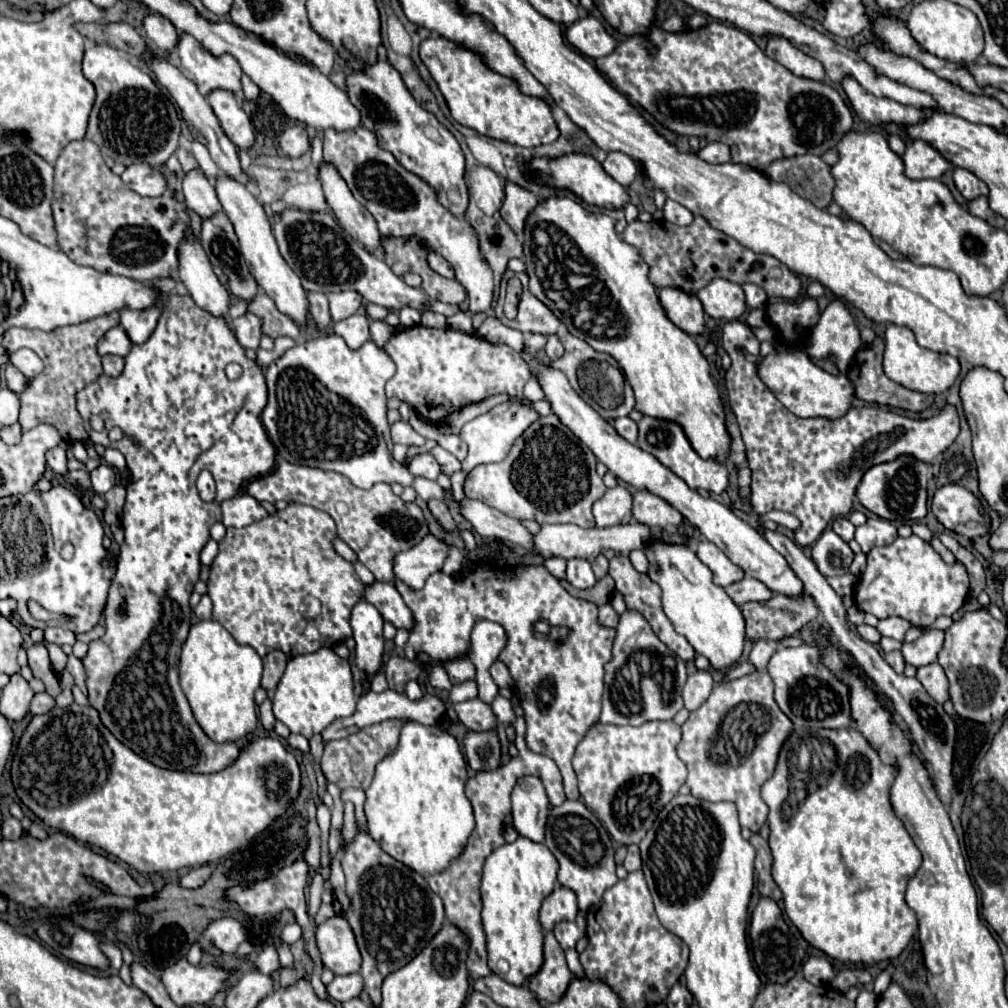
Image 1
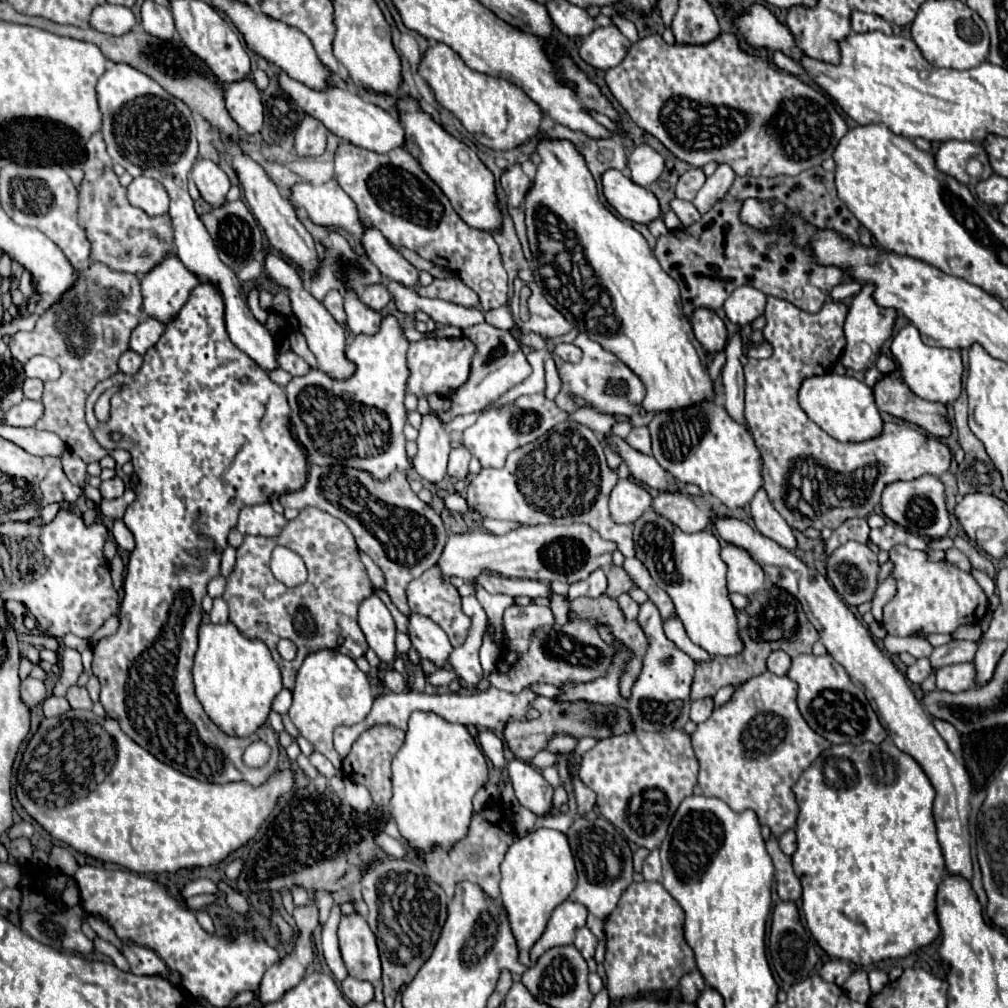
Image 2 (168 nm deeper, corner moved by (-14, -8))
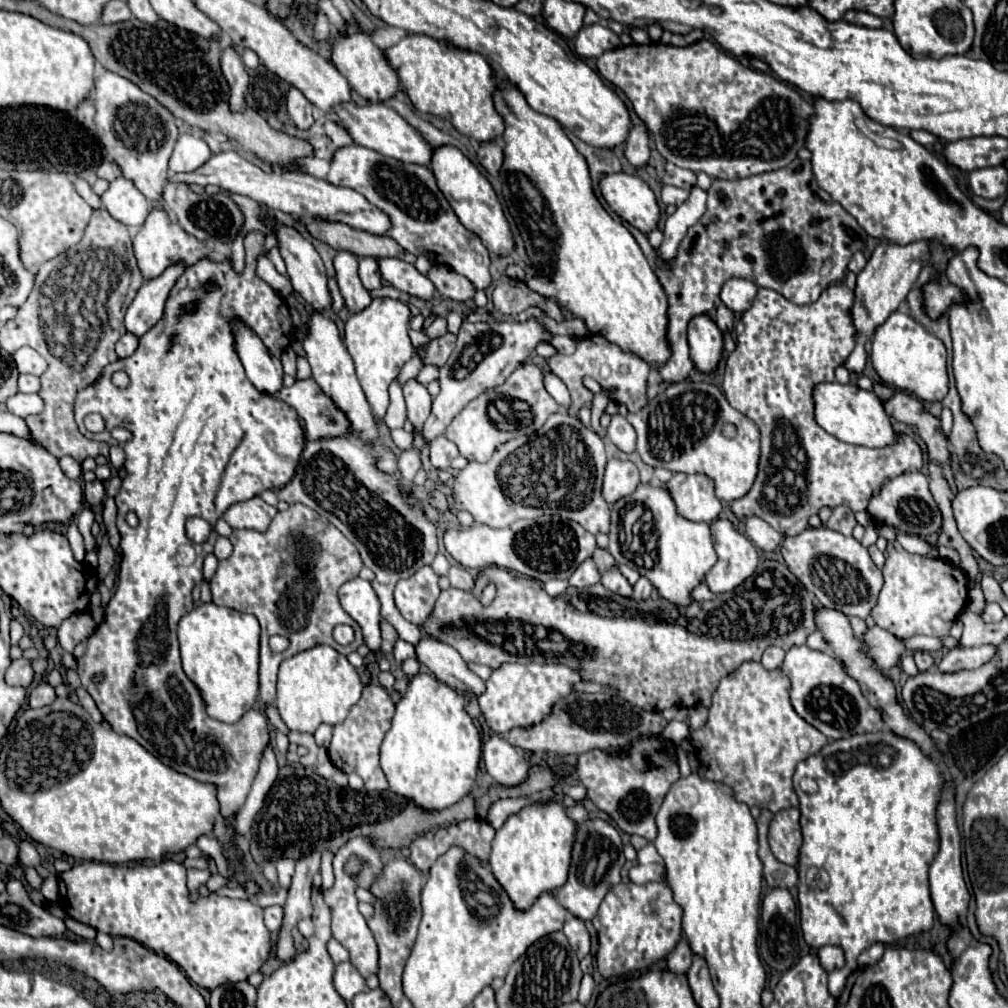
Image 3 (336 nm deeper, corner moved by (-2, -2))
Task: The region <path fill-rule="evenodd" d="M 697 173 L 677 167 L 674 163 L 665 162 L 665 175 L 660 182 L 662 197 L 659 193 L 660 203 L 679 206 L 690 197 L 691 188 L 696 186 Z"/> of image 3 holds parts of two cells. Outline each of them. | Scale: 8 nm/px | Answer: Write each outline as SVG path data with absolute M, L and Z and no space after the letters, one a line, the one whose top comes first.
M665 162L665 175L660 182L660 185L672 185L681 189L691 189L696 186L697 173L677 167L674 163Z
M660 185L659 188L662 190L662 197L659 193L660 203L666 206L682 205L690 197L691 189L681 189L680 187L673 187L672 185Z

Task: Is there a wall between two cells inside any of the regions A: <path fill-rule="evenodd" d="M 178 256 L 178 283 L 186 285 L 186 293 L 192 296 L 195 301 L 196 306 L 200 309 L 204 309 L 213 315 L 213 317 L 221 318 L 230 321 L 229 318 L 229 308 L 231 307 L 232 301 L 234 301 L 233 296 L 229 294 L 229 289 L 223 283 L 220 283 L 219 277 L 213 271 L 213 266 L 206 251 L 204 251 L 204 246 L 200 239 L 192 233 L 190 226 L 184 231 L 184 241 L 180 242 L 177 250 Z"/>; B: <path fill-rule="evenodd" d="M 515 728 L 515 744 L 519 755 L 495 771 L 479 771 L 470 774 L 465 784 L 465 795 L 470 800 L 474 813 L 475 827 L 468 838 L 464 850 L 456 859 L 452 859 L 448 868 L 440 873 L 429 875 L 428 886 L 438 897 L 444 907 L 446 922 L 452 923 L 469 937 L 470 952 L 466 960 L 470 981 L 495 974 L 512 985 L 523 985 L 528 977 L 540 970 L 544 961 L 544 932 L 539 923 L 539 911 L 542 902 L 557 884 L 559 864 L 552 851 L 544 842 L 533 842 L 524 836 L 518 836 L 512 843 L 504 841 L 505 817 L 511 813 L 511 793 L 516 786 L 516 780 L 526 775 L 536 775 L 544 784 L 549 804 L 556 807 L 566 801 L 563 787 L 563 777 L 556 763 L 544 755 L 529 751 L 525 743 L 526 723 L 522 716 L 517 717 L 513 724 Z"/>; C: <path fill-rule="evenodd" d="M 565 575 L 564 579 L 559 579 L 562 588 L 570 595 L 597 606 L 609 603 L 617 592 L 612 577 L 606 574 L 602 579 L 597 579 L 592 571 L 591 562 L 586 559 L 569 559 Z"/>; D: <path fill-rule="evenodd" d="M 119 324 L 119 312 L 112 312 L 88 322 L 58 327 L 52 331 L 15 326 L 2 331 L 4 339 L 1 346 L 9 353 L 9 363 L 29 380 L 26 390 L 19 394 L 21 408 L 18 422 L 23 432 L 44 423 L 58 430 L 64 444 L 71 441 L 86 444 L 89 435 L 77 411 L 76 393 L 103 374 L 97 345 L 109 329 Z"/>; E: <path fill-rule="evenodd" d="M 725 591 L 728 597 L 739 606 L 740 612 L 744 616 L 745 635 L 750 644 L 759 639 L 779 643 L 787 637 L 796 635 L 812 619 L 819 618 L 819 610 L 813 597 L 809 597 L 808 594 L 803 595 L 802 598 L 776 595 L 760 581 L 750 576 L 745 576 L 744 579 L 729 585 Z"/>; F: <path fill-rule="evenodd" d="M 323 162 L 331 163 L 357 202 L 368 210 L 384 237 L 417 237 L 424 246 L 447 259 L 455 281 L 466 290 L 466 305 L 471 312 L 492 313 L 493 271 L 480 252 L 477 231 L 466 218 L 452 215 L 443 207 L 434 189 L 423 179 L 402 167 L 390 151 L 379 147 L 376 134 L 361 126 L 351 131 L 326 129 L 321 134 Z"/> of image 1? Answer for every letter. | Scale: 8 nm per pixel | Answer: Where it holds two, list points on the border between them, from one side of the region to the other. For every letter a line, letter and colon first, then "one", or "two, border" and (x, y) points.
A: one
B: two, border (506, 843), (498, 846), (485, 859), (479, 888), (486, 962), (493, 973)
C: two, border (565, 577), (573, 586), (581, 589), (592, 586), (597, 579)
D: two, border (9, 354), (18, 348), (27, 347), (41, 360), (44, 367), (29, 380)
E: two, border (775, 594), (765, 600), (746, 601), (739, 606)
F: one

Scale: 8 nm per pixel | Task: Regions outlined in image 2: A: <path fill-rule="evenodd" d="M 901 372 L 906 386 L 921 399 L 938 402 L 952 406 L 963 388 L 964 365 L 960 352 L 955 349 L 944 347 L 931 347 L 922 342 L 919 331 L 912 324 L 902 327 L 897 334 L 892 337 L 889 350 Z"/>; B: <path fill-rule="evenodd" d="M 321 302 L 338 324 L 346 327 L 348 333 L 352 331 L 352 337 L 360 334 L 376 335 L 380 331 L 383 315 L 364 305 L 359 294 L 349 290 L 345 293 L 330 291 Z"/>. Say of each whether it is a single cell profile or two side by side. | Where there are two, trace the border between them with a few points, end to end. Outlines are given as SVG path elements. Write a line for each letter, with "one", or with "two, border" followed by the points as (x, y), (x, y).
A: one
B: two, border (344, 293), (344, 310), (345, 326)

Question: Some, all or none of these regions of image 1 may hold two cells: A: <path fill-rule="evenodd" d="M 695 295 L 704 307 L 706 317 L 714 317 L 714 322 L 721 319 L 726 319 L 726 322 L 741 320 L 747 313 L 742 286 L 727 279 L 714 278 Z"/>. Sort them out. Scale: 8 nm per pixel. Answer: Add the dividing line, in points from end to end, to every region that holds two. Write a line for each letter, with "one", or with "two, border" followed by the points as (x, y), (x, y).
A: one

